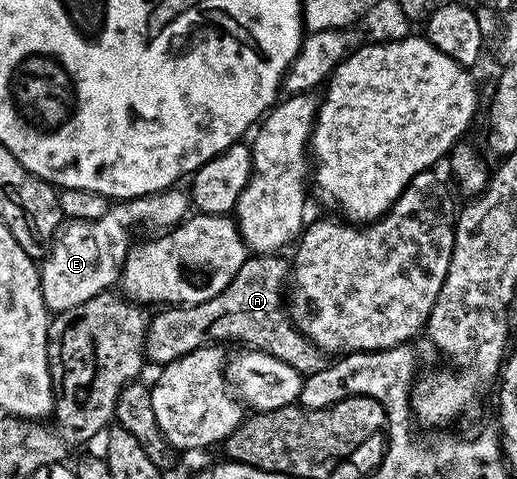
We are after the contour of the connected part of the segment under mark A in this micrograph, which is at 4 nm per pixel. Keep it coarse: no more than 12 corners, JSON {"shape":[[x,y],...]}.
{"shape":[[251,254],[209,302],[147,325],[156,366],[219,340],[306,378],[329,360],[291,322],[289,264]]}

